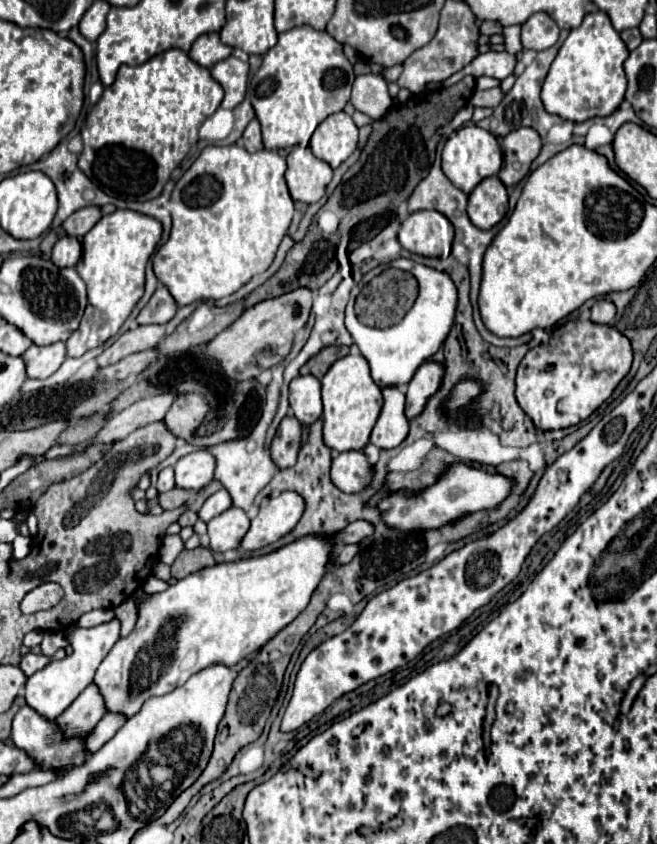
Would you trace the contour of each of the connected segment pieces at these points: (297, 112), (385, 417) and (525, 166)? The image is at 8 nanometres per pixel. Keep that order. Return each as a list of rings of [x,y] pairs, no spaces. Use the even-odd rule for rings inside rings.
[[[299,26],[281,34],[249,82],[249,100],[261,122],[265,148],[307,146],[315,128],[349,102],[353,80],[353,66],[345,58],[343,46],[325,30]]]
[[[383,388],[383,410],[371,432],[371,444],[377,448],[397,448],[409,434],[409,420],[405,416],[405,394],[397,388]]]
[[[519,128],[509,132],[503,142],[503,166],[499,170],[499,178],[505,186],[519,184],[531,168],[531,162],[539,156],[541,136],[533,128]]]

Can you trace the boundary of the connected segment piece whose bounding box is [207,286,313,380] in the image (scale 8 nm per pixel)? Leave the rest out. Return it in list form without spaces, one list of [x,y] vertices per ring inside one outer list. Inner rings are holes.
[[[297,288],[289,294],[269,298],[257,306],[247,308],[227,330],[215,336],[207,344],[207,354],[221,362],[227,376],[233,380],[257,378],[263,370],[279,364],[291,350],[293,336],[307,324],[311,312],[313,292],[309,288]]]

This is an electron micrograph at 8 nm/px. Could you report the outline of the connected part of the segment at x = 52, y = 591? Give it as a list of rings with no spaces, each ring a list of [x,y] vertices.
[[[45,582],[41,586],[37,586],[35,590],[31,590],[23,602],[21,602],[21,612],[23,614],[33,614],[39,610],[49,610],[53,606],[57,606],[63,598],[63,590],[59,584],[53,582]]]

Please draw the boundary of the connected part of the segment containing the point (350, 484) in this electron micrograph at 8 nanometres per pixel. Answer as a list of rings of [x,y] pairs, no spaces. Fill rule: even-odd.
[[[341,452],[333,458],[331,480],[339,490],[347,494],[361,492],[373,480],[373,466],[369,464],[365,452]]]

